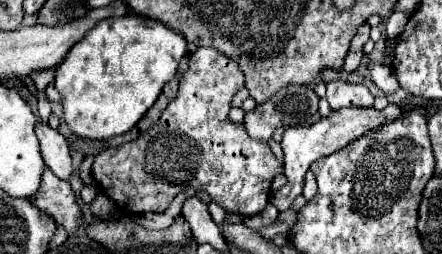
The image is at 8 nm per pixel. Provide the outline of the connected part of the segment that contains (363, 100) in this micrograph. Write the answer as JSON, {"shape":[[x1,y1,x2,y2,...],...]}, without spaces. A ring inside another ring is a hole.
{"shape":[[330,81,326,99,330,103,330,109,342,109,342,107,364,107,370,109,374,103,374,95,368,91,366,85,350,85,344,81]]}

